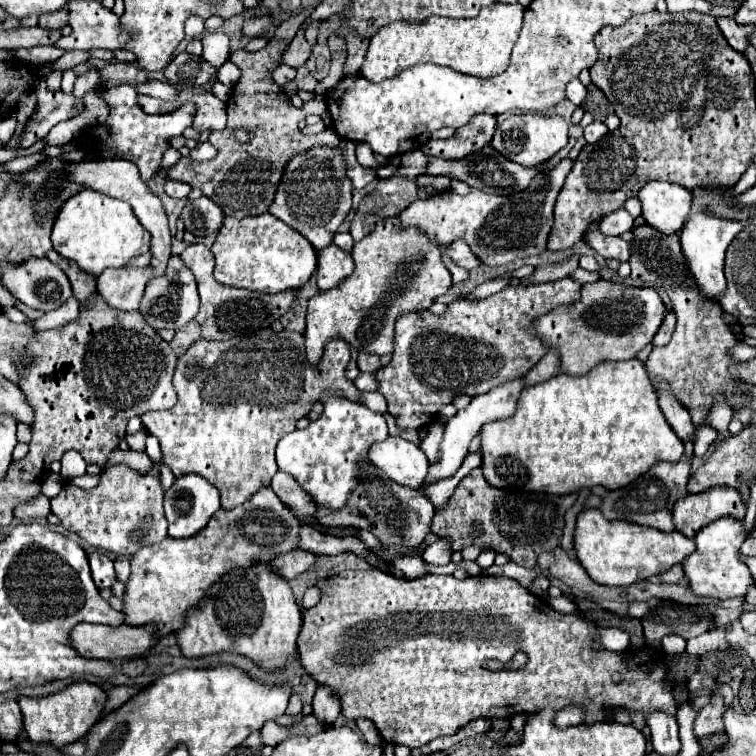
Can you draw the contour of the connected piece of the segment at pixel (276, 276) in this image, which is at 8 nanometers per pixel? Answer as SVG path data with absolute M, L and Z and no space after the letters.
M271 214L241 220L227 216L211 252L215 256L215 280L265 294L297 290L317 268L317 252L309 240Z

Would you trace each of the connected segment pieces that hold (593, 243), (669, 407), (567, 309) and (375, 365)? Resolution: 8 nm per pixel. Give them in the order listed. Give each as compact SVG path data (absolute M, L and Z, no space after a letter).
M593 230L589 234L585 234L589 246L599 254L603 256L605 260L609 258L617 258L619 262L627 262L631 258L631 246L629 242L620 237L606 237L599 232L599 230Z
M663 388L659 394L659 406L669 426L673 428L673 432L681 438L681 442L687 442L687 440L695 442L695 426L691 424L691 416L687 416L687 410L681 404L675 404L675 400L667 396L667 388Z
M599 280L595 284L585 284L581 290L579 302L571 306L559 306L553 312L541 316L535 320L535 332L547 344L549 348L557 348L561 352L561 372L571 376L583 376L587 374L595 364L605 360L631 360L637 356L639 350L643 350L653 336L657 334L663 318L667 314L667 308L655 288L633 288L625 284L605 282Z
M359 354L359 360L357 360L357 366L361 372L367 372L367 374L373 374L381 368L381 360L379 356L371 356L371 354Z

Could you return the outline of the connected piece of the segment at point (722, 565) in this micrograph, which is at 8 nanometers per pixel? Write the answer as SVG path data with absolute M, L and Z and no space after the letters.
M721 518L713 524L705 526L697 536L697 550L685 560L683 568L689 578L689 586L697 596L709 596L709 598L735 598L745 596L747 590L755 584L751 572L747 572L747 566L737 560L737 552L745 538L749 538L751 532L743 530L741 520Z

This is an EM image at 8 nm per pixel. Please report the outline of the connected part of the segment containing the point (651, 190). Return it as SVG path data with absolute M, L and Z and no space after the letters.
M649 182L637 196L643 204L645 224L663 234L675 234L683 228L691 208L691 190L671 182Z

